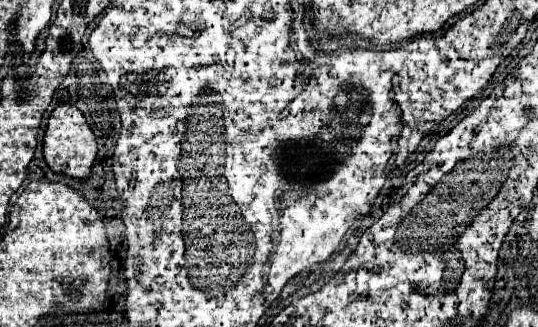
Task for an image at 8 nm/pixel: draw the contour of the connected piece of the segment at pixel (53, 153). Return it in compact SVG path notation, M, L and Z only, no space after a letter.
M61 102L51 112L49 124L47 124L47 130L43 136L43 156L45 156L47 166L53 172L61 172L61 174L81 178L81 180L89 176L91 166L97 156L97 142L95 142L95 134L87 126L85 116L81 114L81 110L77 106L69 104L69 102Z

